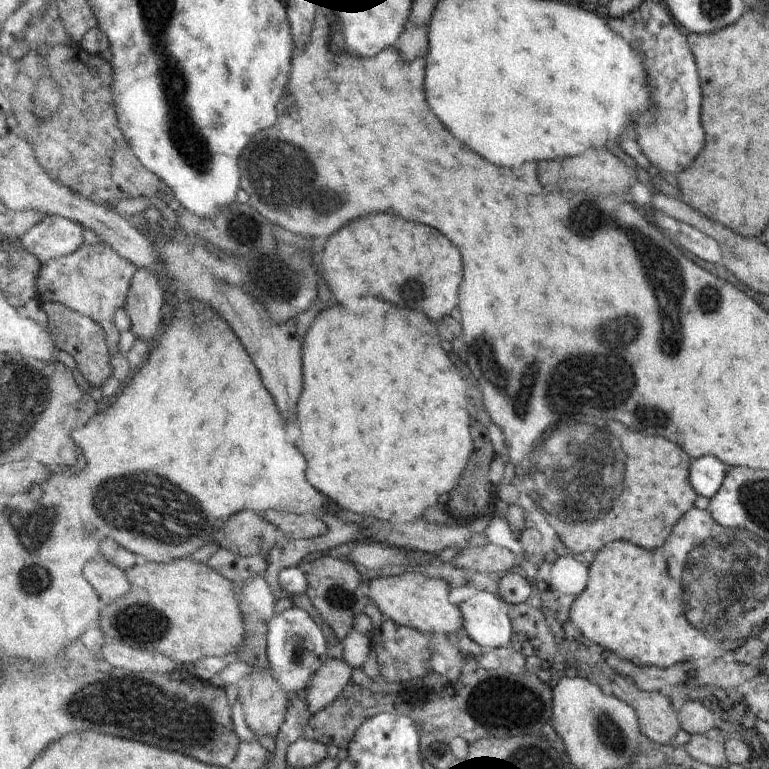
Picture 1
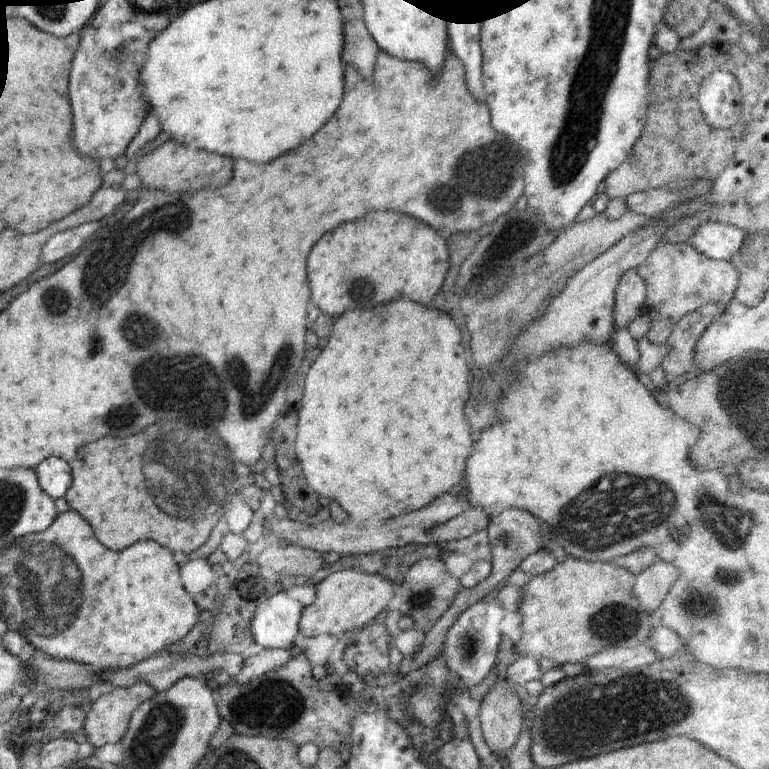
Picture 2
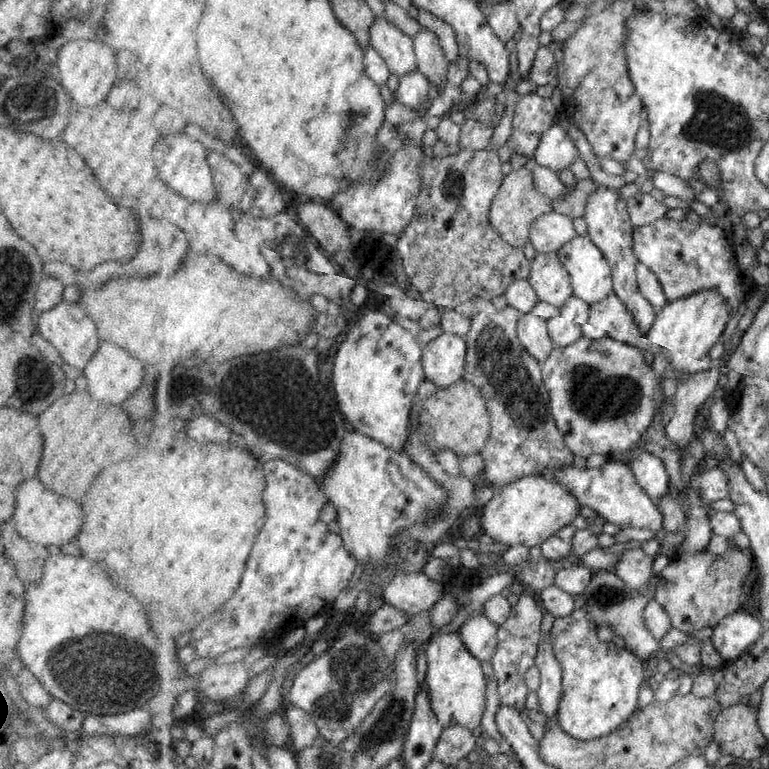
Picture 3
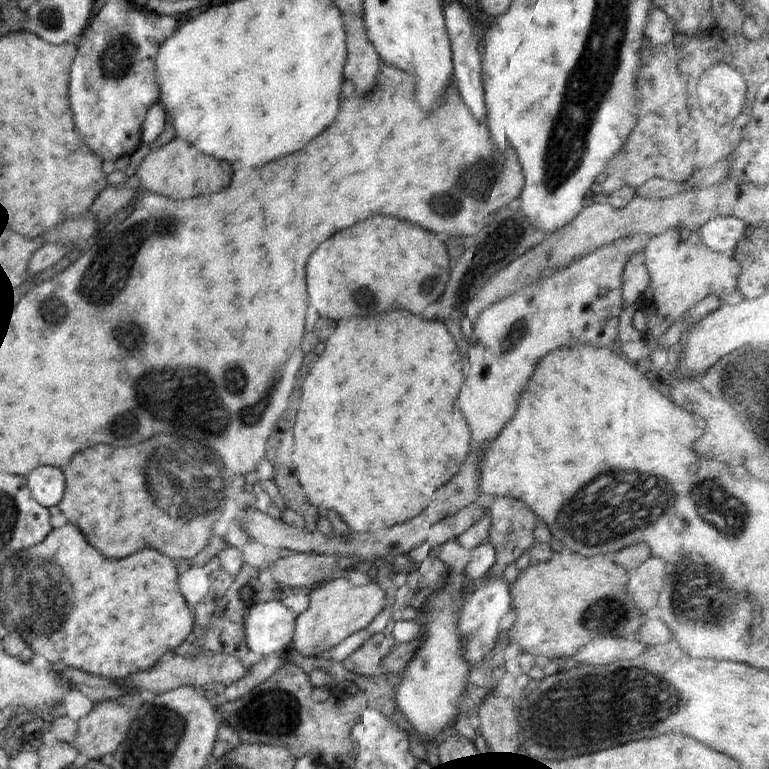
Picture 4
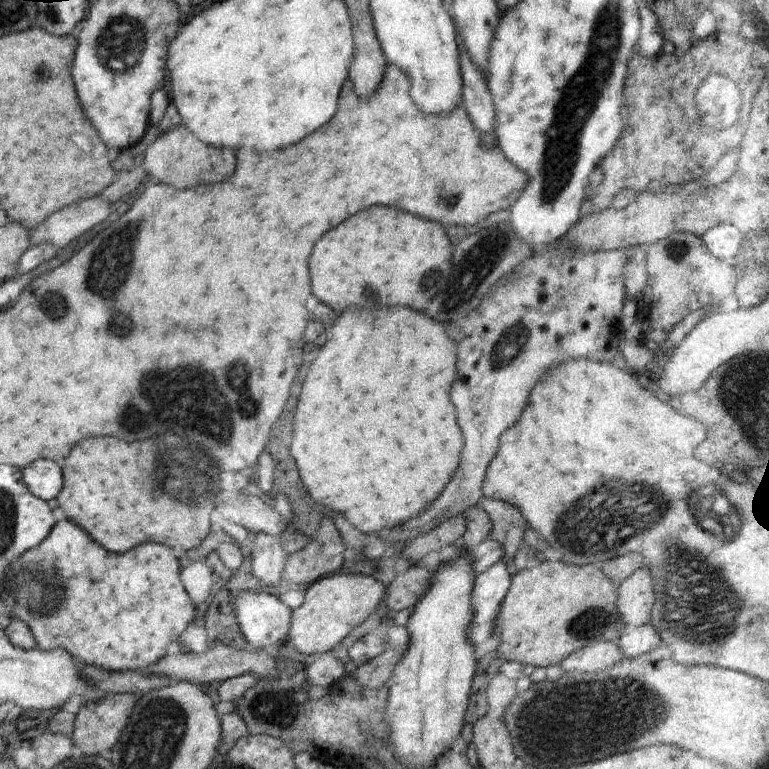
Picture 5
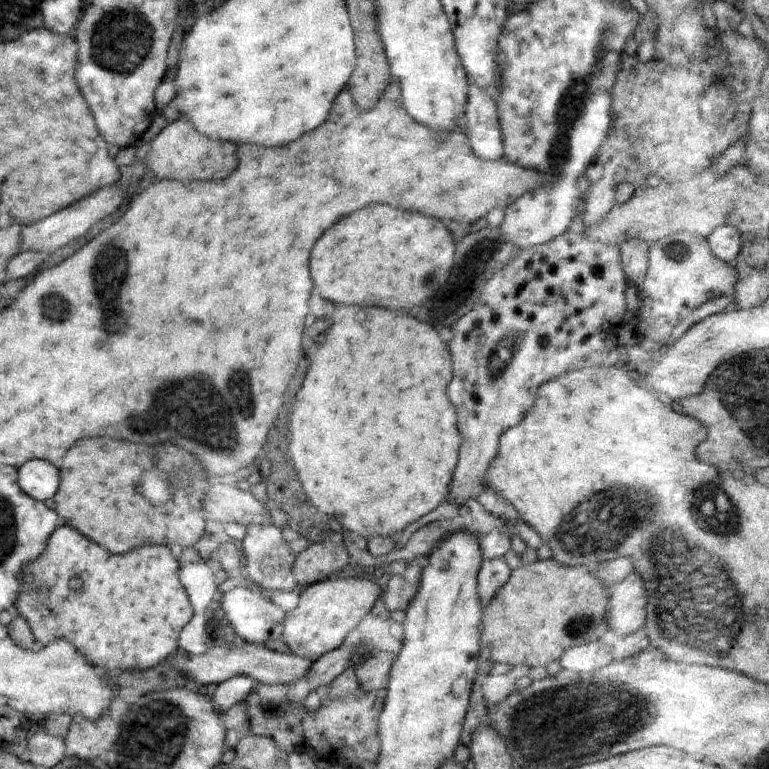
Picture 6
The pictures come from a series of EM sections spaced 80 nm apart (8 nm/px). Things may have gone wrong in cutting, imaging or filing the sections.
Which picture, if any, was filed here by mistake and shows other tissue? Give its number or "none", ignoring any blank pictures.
3

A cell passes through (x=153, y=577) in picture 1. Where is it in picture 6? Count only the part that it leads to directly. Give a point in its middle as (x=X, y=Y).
(x=545, y=608)

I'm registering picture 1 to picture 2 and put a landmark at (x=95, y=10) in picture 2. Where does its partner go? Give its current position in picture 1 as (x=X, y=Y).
(x=673, y=10)

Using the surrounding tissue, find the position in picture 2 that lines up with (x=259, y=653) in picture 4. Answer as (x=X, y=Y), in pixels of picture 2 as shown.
(x=261, y=646)

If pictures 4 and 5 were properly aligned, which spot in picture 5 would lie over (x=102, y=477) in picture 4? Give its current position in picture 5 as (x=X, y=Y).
(x=104, y=470)

